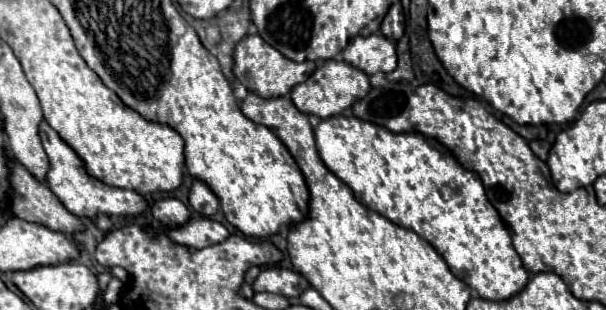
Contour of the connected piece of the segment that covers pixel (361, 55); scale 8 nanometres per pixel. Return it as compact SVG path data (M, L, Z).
M375 33L369 37L353 37L345 47L343 57L351 67L361 69L367 75L375 75L379 71L391 73L397 67L395 43Z

